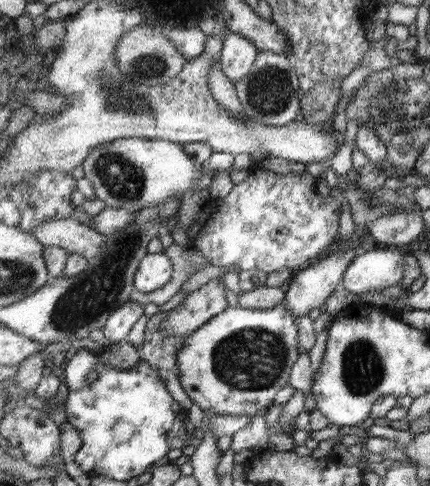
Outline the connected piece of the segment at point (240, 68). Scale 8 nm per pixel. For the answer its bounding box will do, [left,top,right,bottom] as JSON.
[220,32,259,83]

